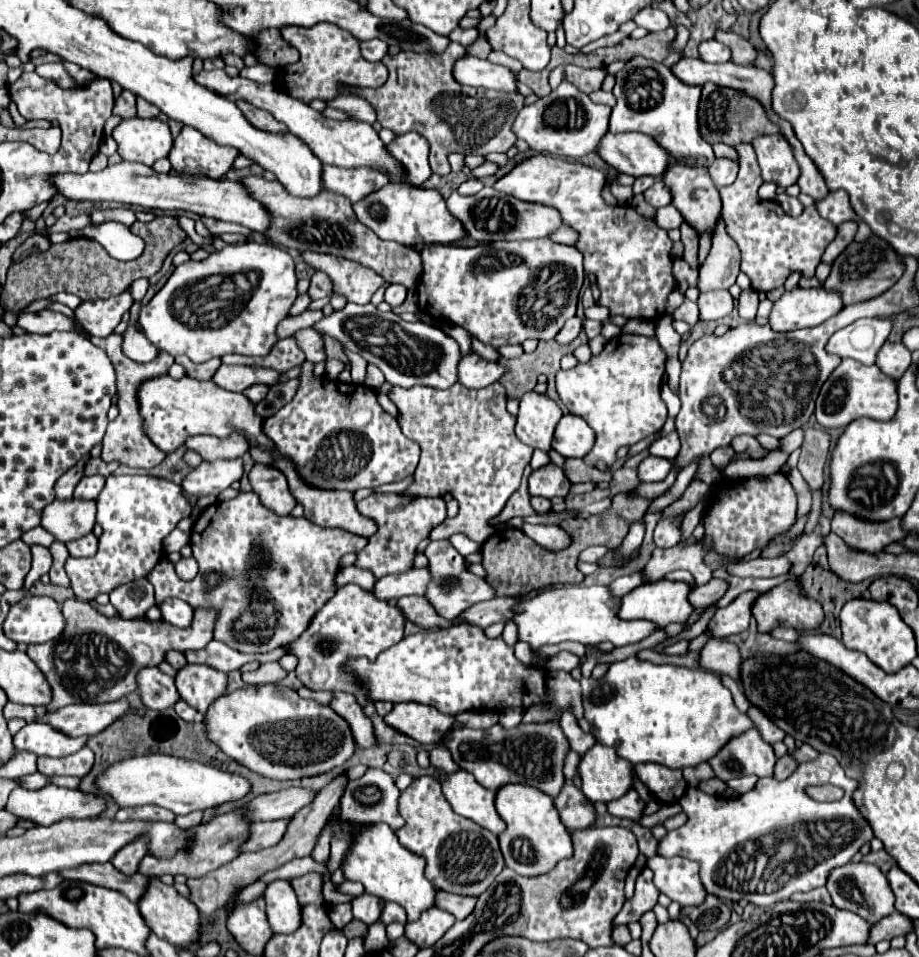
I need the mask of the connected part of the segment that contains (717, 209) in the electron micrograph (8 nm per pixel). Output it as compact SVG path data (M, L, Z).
M671 163L667 171L661 175L661 179L671 191L675 207L681 211L681 215L689 225L693 225L699 233L715 227L715 219L721 213L721 197L705 167L687 167L681 163Z

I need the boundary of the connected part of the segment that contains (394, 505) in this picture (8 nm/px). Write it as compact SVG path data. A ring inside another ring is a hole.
M373 493L359 503L359 511L377 521L379 529L369 537L363 551L357 553L355 567L371 571L377 579L383 575L397 575L413 567L413 555L417 545L427 539L429 531L445 519L443 497L411 497L401 493Z

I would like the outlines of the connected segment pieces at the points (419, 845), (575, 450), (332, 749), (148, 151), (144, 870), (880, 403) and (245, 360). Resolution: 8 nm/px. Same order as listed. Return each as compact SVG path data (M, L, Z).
M421 775L413 779L399 795L399 813L405 819L405 825L395 831L399 843L427 861L425 877L439 891L477 897L501 873L505 863L497 837L451 809L441 793L439 775Z
M571 413L563 415L553 437L553 449L567 459L585 457L593 447L595 435L593 429L581 419Z
M283 685L245 687L225 693L205 713L205 735L227 757L269 779L301 779L343 765L355 751L347 721L331 707L301 699Z
M133 117L133 119L123 119L115 129L113 129L113 139L119 145L119 155L123 161L137 161L143 165L153 165L157 159L163 159L167 155L167 151L171 149L173 137L169 131L169 125L159 121L159 119L141 119L141 117Z
M241 809L225 813L225 815L217 815L209 823L201 823L197 827L191 827L195 841L191 841L187 849L179 849L171 859L157 859L155 855L147 853L143 857L143 861L139 863L139 873L147 875L147 877L161 877L165 873L185 875L187 879L203 877L203 875L215 871L217 867L233 861L239 855L237 849L243 843L243 839L247 837L247 827L249 827L249 823L241 819Z
M843 359L841 365L829 375L827 383L823 383L819 397L815 401L815 417L817 423L825 429L847 427L851 421L859 417L871 419L891 419L897 411L897 383L887 379L875 365L867 367L855 363L853 359Z
M293 337L277 341L273 345L273 349L269 351L269 355L265 355L265 357L243 357L243 355L225 355L223 357L223 363L227 363L227 365L255 365L255 367L275 369L281 373L301 365L303 361L305 361L305 355L303 355L303 351L299 351Z

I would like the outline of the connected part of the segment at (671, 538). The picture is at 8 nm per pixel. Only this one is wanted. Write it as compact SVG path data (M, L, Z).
M661 519L655 527L655 535L653 541L657 547L673 547L681 541L681 533L679 533L679 523L681 519Z

